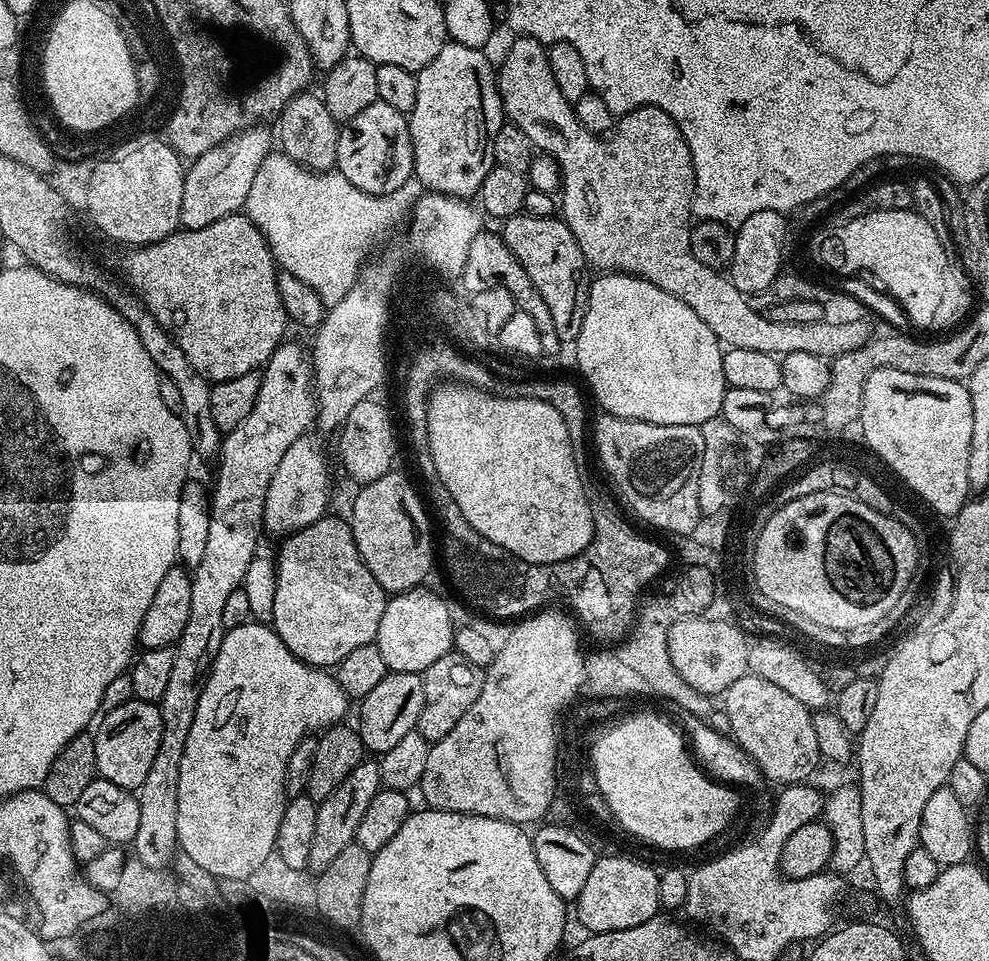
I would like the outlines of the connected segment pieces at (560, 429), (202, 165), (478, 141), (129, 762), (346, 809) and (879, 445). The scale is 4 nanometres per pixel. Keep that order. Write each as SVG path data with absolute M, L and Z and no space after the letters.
M444 382L436 386L428 398L428 454L434 460L434 467L442 485L454 498L461 514L465 516L470 526L482 534L482 538L494 542L494 546L502 546L519 560L527 564L548 564L562 562L563 559L574 558L579 552L590 546L595 534L595 526L591 520L590 504L587 502L586 483L579 477L578 466L575 465L574 450L570 442L570 430L566 430L566 422L562 422L562 414L550 406L550 402L538 398L518 397L510 398L484 393L480 389L472 388L468 384L459 382Z
M267 127L242 128L219 148L195 157L187 165L182 186L181 229L202 230L202 226L210 226L210 222L218 222L218 218L237 215L245 207L255 175L274 148L273 133L264 128Z
M445 42L434 62L416 73L418 102L414 102L414 110L407 113L408 129L414 146L412 170L428 192L461 198L475 197L482 186L482 178L486 178L486 174L490 174L496 164L494 138L498 138L498 130L506 122L506 117L494 64L484 55L479 48Z
M133 698L126 702L126 706L118 706L118 710L103 713L102 719L95 725L94 735L97 773L103 779L114 782L114 786L138 790L142 786L142 781L146 779L146 774L150 774L150 766L154 766L158 742L162 742L160 709L145 700Z
M365 758L361 760L354 770L346 777L326 799L319 801L316 810L316 825L314 826L314 842L310 842L310 858L308 868L319 870L330 866L346 846L350 846L356 839L358 822L362 822L362 814L366 814L366 806L374 799L374 794L381 790L380 766L375 759Z
M874 370L864 380L862 410L858 428L864 431L868 448L912 492L917 492L940 516L954 518L970 499L966 478L966 461L970 455L970 433L973 416L970 394L961 381L902 374L902 370Z

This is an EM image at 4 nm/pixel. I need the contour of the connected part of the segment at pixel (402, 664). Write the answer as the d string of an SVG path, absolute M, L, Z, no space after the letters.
M420 586L415 590L397 592L385 603L382 610L382 622L378 622L378 634L375 643L382 654L390 672L423 672L438 658L453 651L454 625L450 618L449 601L444 601L436 592L427 592L427 587Z

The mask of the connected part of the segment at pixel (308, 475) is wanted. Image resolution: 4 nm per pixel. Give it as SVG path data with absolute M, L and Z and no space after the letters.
M305 434L282 454L282 462L278 462L278 470L274 470L274 478L270 478L270 490L266 490L266 506L264 507L264 531L273 532L277 538L310 526L314 522L325 519L328 508L328 491L332 488L332 476L328 473L328 460L324 457L324 448L312 437Z

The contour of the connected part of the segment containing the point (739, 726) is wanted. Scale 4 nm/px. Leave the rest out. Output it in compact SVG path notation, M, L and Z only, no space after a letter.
M751 674L738 678L738 682L734 682L722 694L722 701L724 700L724 716L728 719L727 731L730 733L737 743L740 744L742 750L746 754L753 757L757 766L760 767L761 774L765 781L773 780L776 786L787 786L790 784L798 784L809 779L808 775L816 768L816 763L821 763L822 757L818 750L818 737L814 734L814 724L812 722L812 712L806 706L802 706L802 702L798 702L798 698L794 698L794 694L786 694L786 690L781 690L779 686L772 685L771 682L766 682L766 678L758 678Z

